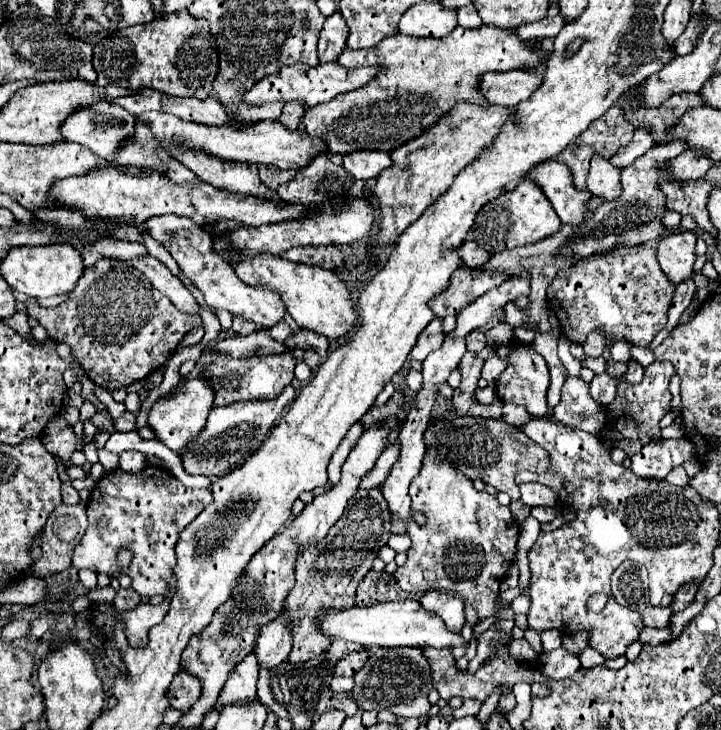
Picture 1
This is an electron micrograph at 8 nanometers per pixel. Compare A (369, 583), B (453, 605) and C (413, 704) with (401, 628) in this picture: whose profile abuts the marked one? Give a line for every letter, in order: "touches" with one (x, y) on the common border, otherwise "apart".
A: touches (382, 601)
B: touches (438, 615)
C: touches (397, 647)

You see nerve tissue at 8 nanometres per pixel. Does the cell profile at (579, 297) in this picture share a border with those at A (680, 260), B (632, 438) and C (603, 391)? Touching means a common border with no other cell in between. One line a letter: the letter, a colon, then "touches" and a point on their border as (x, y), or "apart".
A: touches (662, 270)
B: touches (624, 339)
C: apart

